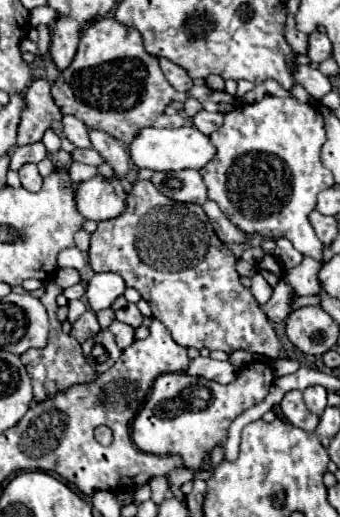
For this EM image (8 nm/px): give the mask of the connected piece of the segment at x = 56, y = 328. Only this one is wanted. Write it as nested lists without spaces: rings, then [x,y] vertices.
[[[49,282],[45,288],[45,294],[41,296],[41,302],[49,314],[49,322],[51,322],[51,330],[49,330],[49,340],[47,346],[41,350],[27,350],[21,356],[21,362],[25,364],[31,380],[33,380],[33,396],[35,400],[47,400],[51,396],[55,396],[57,392],[63,392],[65,388],[73,386],[73,384],[81,384],[81,382],[93,382],[95,378],[95,370],[85,362],[85,356],[81,352],[79,342],[71,336],[65,334],[61,328],[61,322],[57,320],[55,312],[57,312],[57,302],[55,298],[61,294],[61,286],[57,286],[57,282]]]

